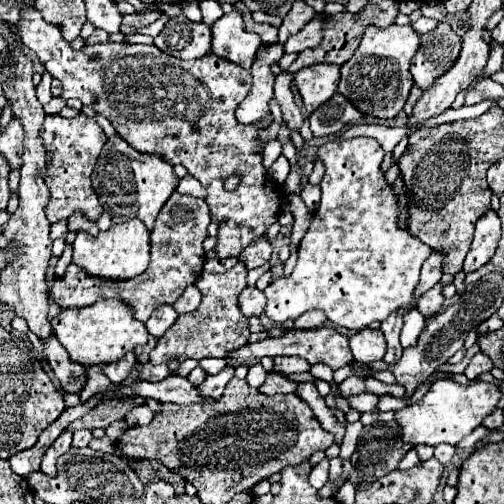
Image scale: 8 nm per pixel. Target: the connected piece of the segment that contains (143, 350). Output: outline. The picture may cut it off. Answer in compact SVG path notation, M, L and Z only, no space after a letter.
M149 336L149 342L145 346L137 346L137 350L133 350L137 354L137 362L145 364L149 360L149 352L155 348L155 344L157 344L157 340L153 336Z

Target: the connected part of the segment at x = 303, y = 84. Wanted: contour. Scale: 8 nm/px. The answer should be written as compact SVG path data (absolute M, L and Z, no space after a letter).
M309 66L299 70L293 82L303 98L305 110L311 114L323 102L335 96L339 84L339 66Z

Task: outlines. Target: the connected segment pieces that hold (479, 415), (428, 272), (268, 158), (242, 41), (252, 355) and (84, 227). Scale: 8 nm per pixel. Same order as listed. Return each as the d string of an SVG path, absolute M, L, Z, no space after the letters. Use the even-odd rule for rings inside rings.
M437 380L419 402L397 410L395 420L401 426L403 442L411 446L417 446L417 444L437 446L441 442L457 446L461 438L471 434L483 422L483 418L497 406L499 398L501 394L497 384L487 384L477 380L463 386L453 380Z
M433 252L433 254L427 258L427 262L425 262L423 268L421 268L419 284L417 284L415 292L413 292L413 304L409 304L409 306L415 306L417 300L439 282L439 278L441 278L441 262L443 262L443 258L441 258L441 254L437 254L437 252Z
M275 138L271 140L267 146L265 146L265 152L263 152L263 164L265 168L271 168L271 164L281 156L281 142Z
M237 10L219 18L211 26L211 32L213 32L211 52L243 68L251 68L255 52L261 46L261 38L257 34L245 32L241 24L243 24L243 18Z
M317 328L317 330L287 330L285 336L281 338L265 338L265 340L259 340L255 344L247 344L243 348L237 348L237 350L231 350L227 354L229 360L237 362L237 364L247 364L247 362L253 362L253 360L259 360L263 356L299 356L299 358L305 358L309 364L327 364L331 370L337 370L341 366L347 366L353 362L353 354L351 354L351 348L349 348L349 338L339 334L335 328Z
M75 212L69 220L67 220L67 226L69 230L73 232L87 232L89 236L97 236L99 234L99 228L95 222L89 222L81 212Z

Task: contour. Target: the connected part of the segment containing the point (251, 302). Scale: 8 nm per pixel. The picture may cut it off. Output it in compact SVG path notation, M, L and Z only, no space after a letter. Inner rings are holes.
M245 288L239 294L239 308L243 312L243 316L251 318L251 316L261 316L263 308L265 308L265 294L259 292L257 288Z

